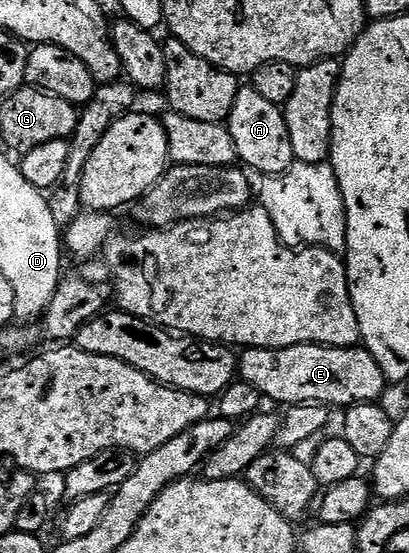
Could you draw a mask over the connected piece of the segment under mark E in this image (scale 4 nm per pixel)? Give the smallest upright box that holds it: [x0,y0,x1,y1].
[236,344,388,406]

